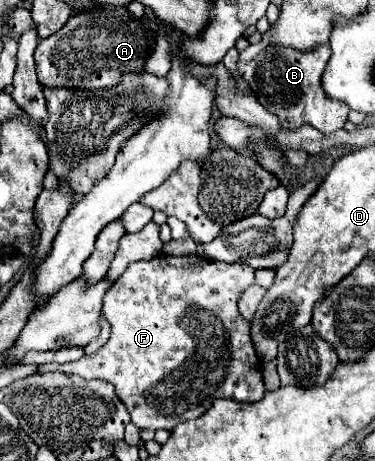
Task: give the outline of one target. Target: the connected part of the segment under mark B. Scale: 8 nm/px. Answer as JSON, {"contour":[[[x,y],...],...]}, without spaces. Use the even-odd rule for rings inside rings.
{"contour":[[[269,44],[251,62],[237,62],[237,70],[247,80],[257,100],[271,114],[279,116],[283,128],[295,130],[303,124],[311,124],[319,132],[331,134],[333,130],[343,128],[343,124],[347,122],[349,108],[341,100],[327,98],[327,94],[323,92],[321,74],[329,62],[329,56],[331,56],[329,44],[321,44],[311,52],[295,52],[293,48],[287,48],[287,46]],[[287,98],[293,98],[293,100],[287,100]]]}

